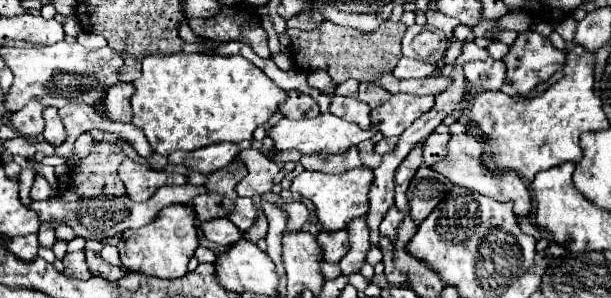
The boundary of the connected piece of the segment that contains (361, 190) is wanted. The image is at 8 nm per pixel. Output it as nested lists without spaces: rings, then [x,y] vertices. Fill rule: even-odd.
[[[360,167],[354,171],[346,171],[342,175],[328,175],[328,173],[312,173],[302,171],[290,185],[290,191],[300,193],[300,197],[306,197],[314,203],[318,223],[326,231],[338,231],[346,227],[346,221],[358,215],[368,213],[368,189],[374,179],[374,173],[368,167]]]

